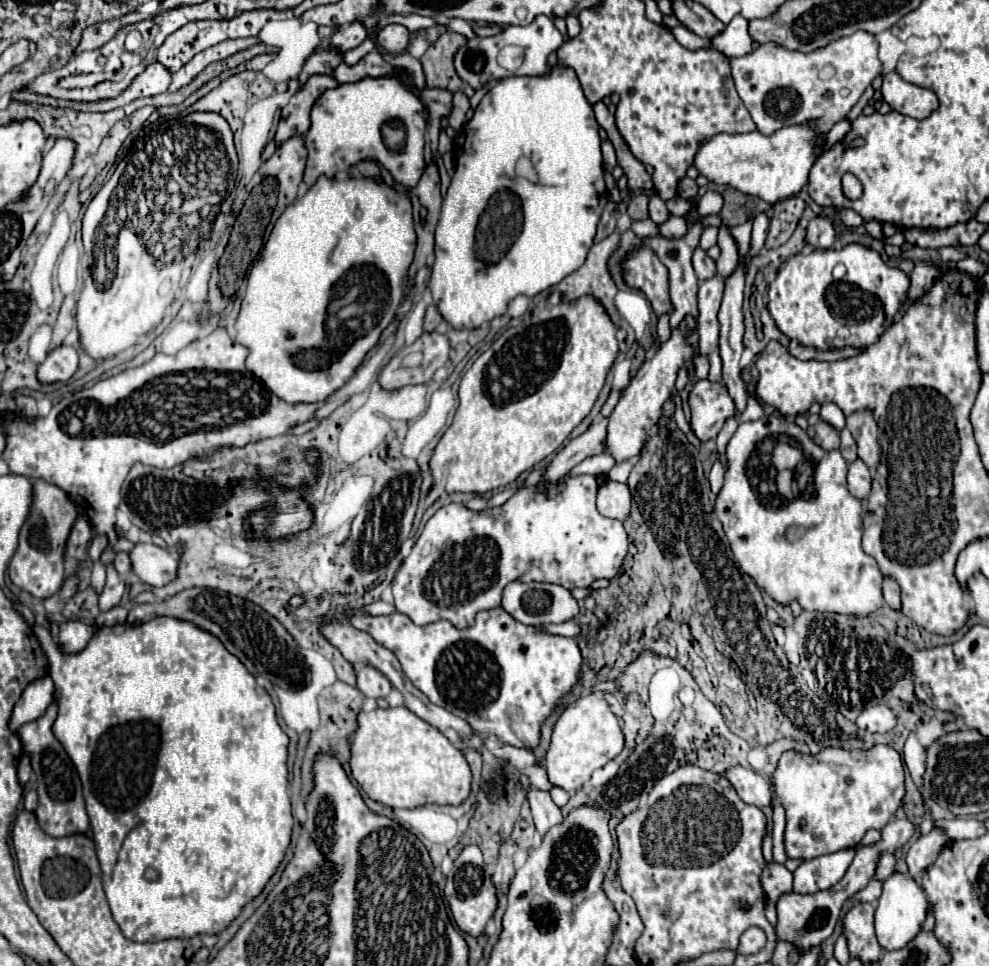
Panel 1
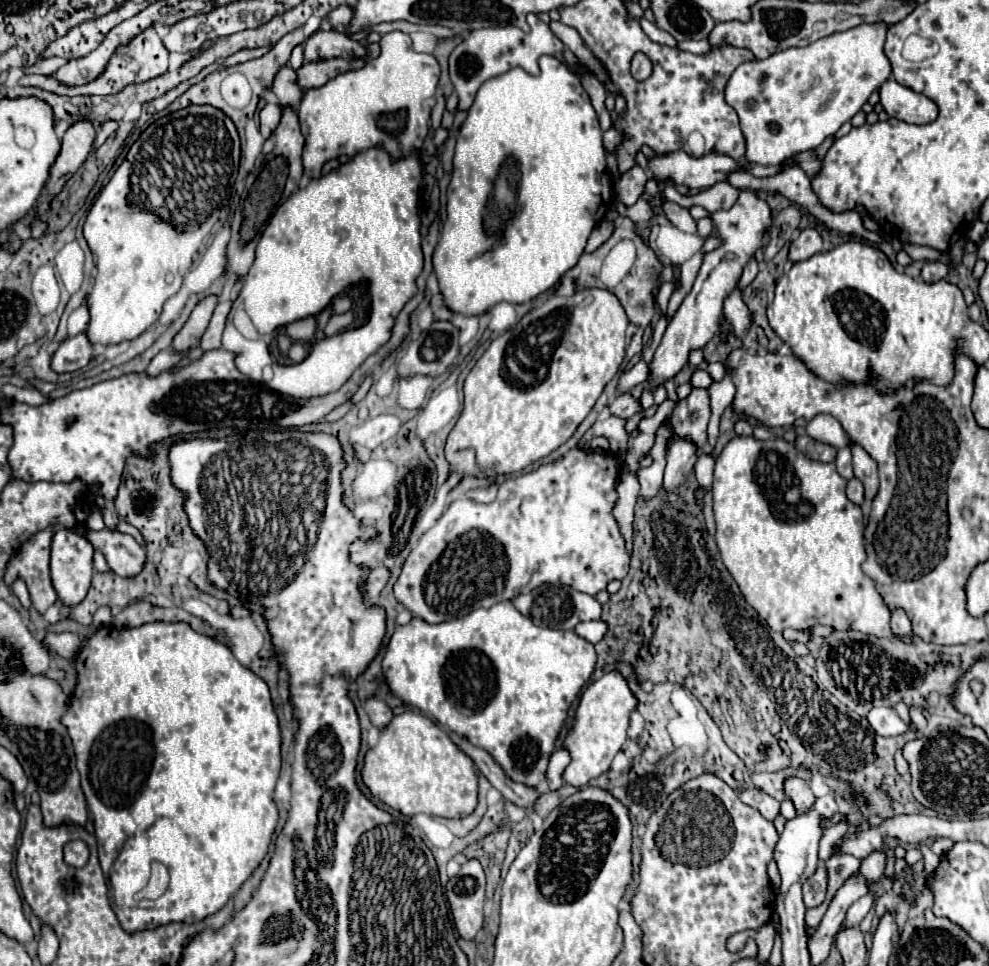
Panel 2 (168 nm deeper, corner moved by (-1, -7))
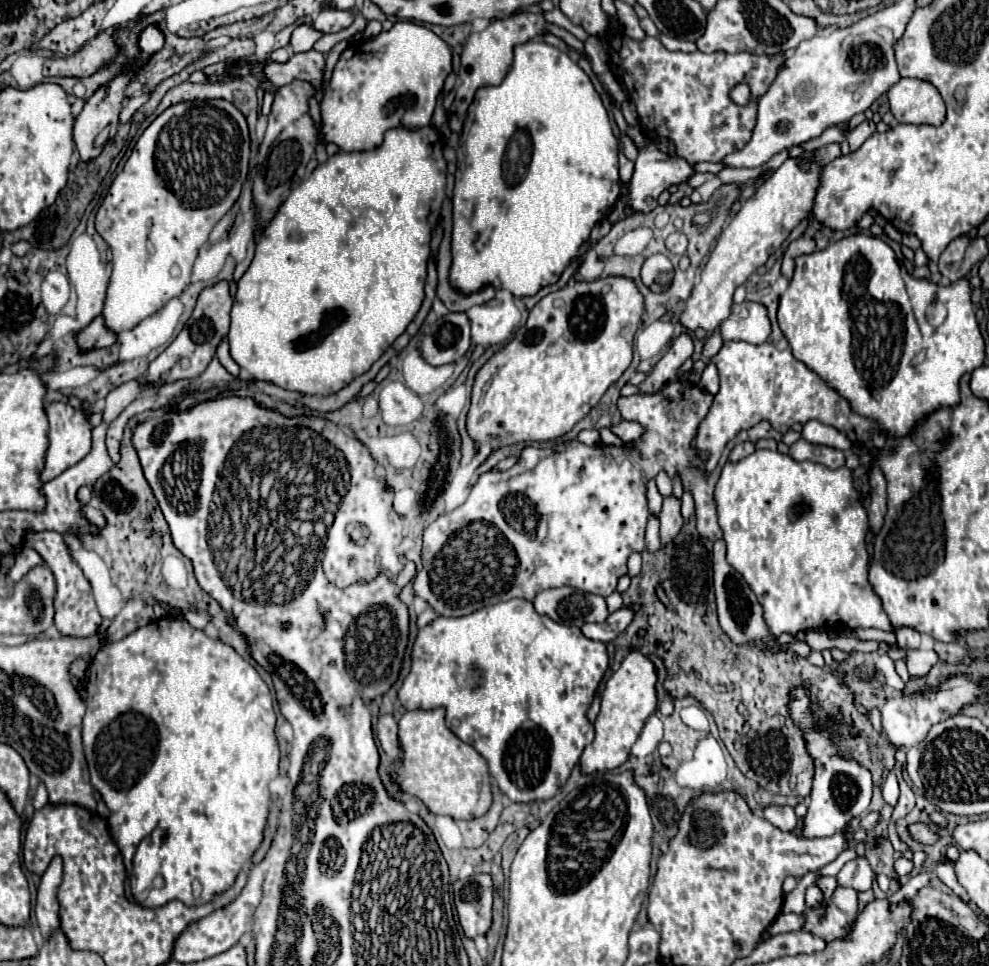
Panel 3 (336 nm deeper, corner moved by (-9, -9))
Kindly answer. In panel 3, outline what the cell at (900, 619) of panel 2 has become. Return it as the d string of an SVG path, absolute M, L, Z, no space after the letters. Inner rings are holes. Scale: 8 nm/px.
M901 626L895 630L895 636L897 636L897 644L901 648L919 648L921 644L921 636L915 628L909 628L909 626Z

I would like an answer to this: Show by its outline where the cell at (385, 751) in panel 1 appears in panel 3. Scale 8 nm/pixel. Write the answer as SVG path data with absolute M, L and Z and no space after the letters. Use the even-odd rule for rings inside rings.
M413 710L399 718L399 744L403 756L391 772L391 782L401 792L419 798L429 812L445 814L455 820L473 820L491 806L491 784L485 758L469 744L459 740L447 726L443 710Z

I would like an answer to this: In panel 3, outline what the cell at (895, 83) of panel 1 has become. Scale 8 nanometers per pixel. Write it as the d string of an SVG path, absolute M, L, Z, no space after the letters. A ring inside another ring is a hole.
M901 78L887 92L897 122L939 126L945 120L945 102L937 88L917 78Z

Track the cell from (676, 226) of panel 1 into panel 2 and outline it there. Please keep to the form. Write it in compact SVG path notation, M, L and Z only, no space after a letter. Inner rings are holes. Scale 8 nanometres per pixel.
M743 190L737 198L737 202L729 210L719 210L713 214L713 222L719 230L721 246L713 252L707 252L699 270L699 276L691 288L691 292L685 296L681 306L677 308L675 316L669 320L667 330L663 334L661 344L655 350L655 358L651 362L651 386L663 384L667 378L673 378L689 358L689 352L693 348L703 348L719 330L719 318L723 300L733 292L737 286L743 266L753 258L753 254L759 248L767 246L769 230L771 230L771 208L769 204L759 198L755 192Z

